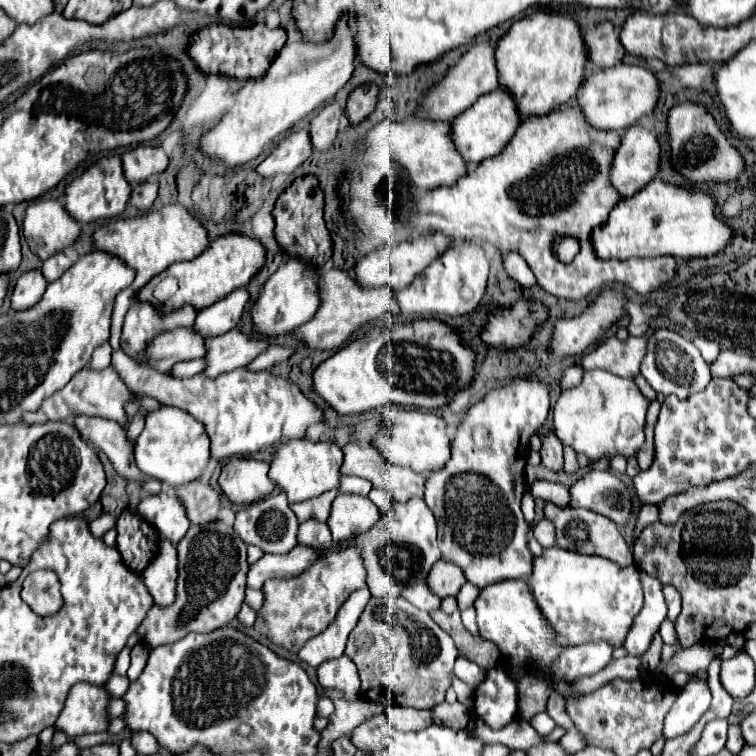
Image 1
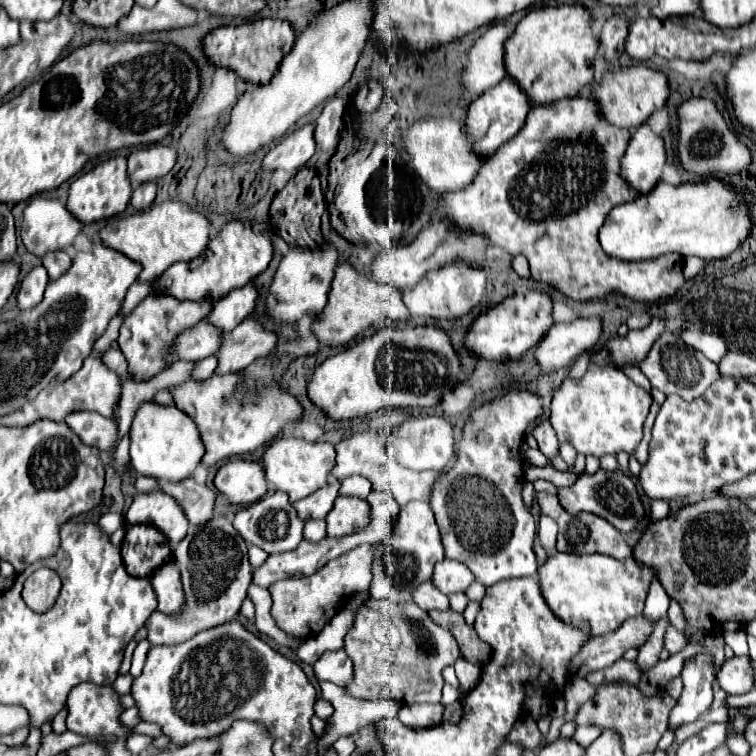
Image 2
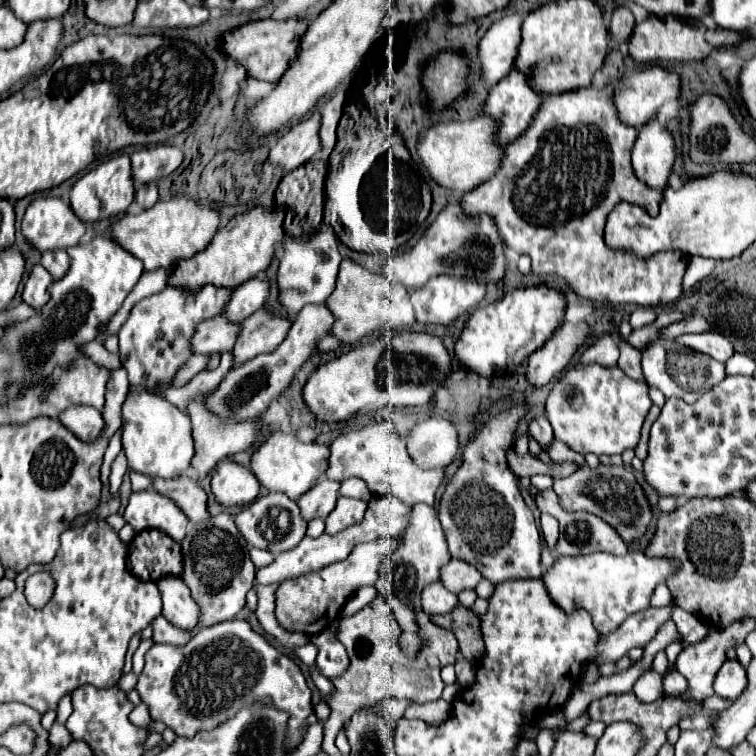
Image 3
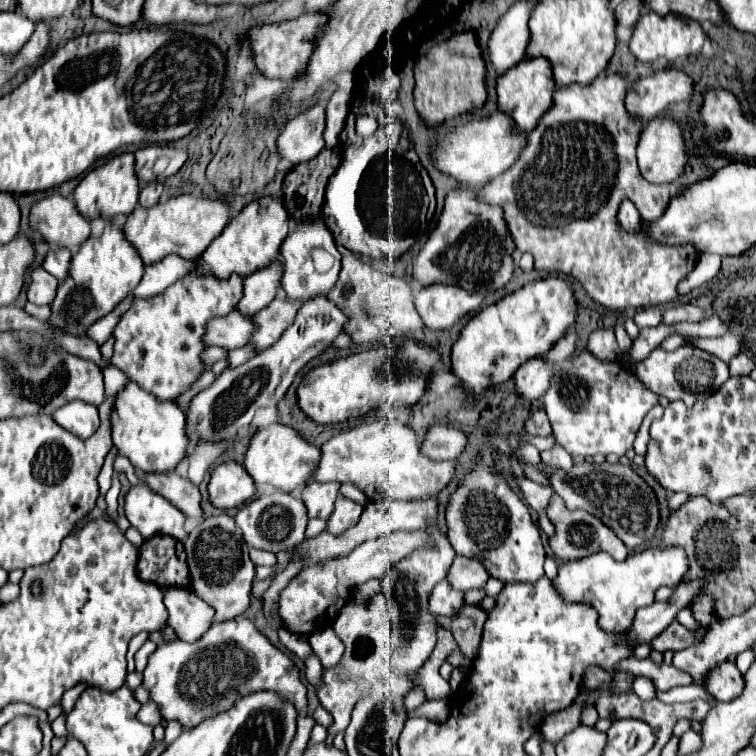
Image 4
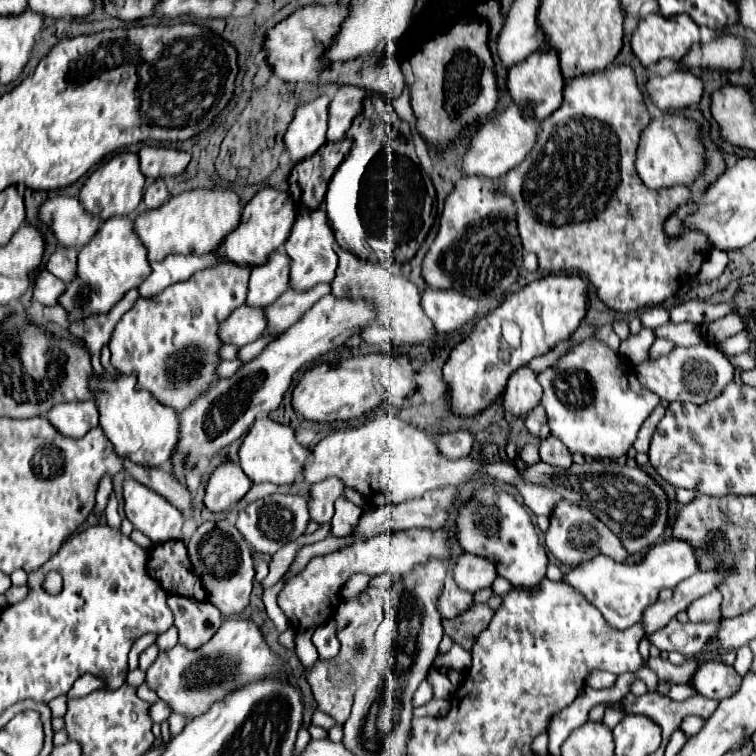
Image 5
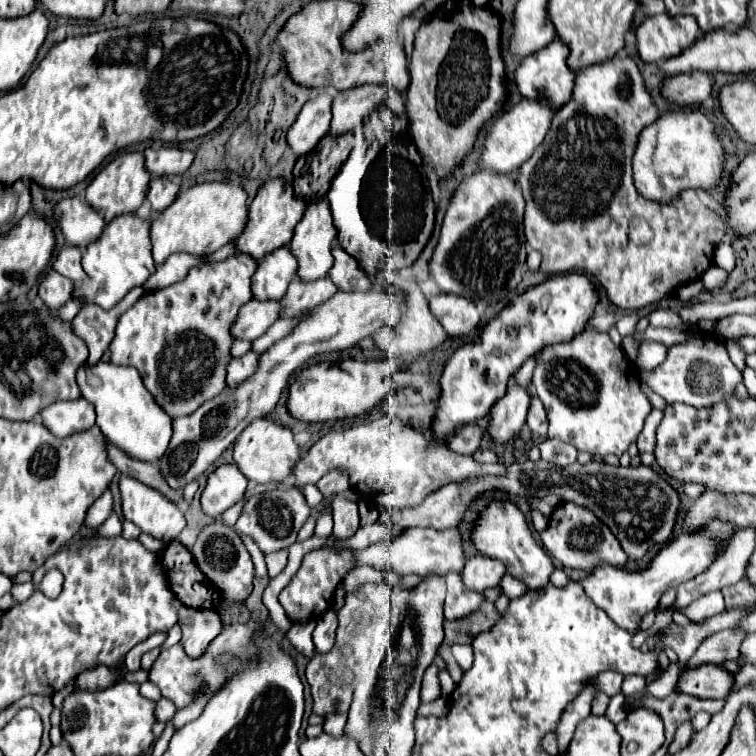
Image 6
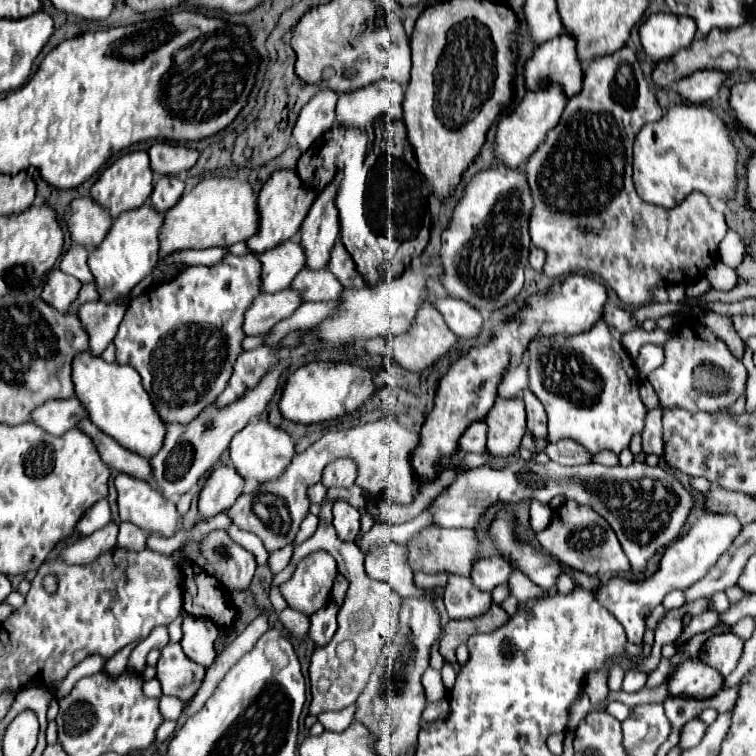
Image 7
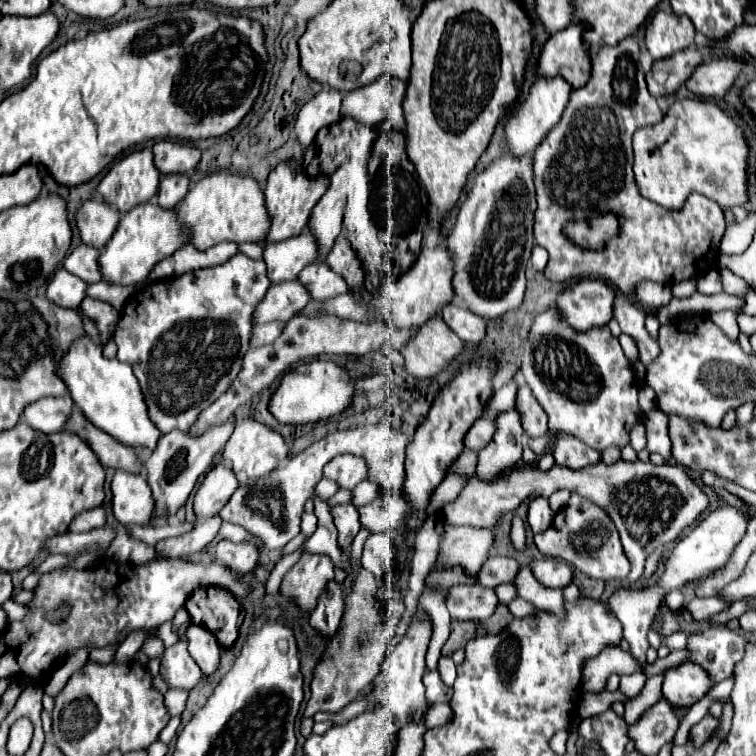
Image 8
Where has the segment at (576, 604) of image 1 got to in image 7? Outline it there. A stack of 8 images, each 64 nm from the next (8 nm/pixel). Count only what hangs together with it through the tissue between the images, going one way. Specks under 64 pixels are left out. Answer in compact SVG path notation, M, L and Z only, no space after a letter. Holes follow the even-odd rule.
M704 514L684 536L680 536L674 544L670 544L658 564L658 570L644 578L644 580L626 580L622 576L610 576L594 590L596 600L624 626L626 636L630 642L642 644L644 636L644 618L654 610L658 604L662 604L662 598L670 590L684 590L696 580L700 580L716 562L718 558L728 550L732 540L740 534L742 524L732 514Z

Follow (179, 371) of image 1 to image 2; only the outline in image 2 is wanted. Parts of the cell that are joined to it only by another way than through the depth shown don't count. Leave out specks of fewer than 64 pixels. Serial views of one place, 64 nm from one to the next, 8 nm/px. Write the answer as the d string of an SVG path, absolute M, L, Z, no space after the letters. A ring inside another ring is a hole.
M210 356L210 358L204 358L200 362L194 362L194 368L192 368L192 378L194 380L200 380L200 378L206 378L208 374L212 374L216 368L216 356Z

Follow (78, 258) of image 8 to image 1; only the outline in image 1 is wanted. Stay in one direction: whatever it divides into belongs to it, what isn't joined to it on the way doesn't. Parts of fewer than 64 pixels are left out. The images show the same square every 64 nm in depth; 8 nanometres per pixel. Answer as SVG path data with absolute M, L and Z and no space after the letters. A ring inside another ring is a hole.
M58 252L58 254L50 256L50 258L44 262L44 266L42 266L42 276L46 278L46 282L54 282L54 280L60 278L62 272L66 272L70 266L72 266L72 262L70 262L62 252Z

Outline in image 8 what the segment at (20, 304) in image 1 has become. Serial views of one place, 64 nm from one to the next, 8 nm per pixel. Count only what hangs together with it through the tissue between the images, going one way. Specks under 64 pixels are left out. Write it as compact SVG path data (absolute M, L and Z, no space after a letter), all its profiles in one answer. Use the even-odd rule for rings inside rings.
M58 268L48 284L46 298L60 308L78 308L86 296L86 282L72 276L64 268Z

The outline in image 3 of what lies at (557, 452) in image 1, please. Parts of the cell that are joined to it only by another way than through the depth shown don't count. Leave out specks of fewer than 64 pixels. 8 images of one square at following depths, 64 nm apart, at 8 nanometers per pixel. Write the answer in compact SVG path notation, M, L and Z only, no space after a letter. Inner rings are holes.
M546 416L534 418L534 420L528 424L528 432L530 432L530 436L536 438L536 442L542 446L542 450L546 450L546 448L552 444L552 440L554 440L552 426L550 426L550 422L548 422Z

